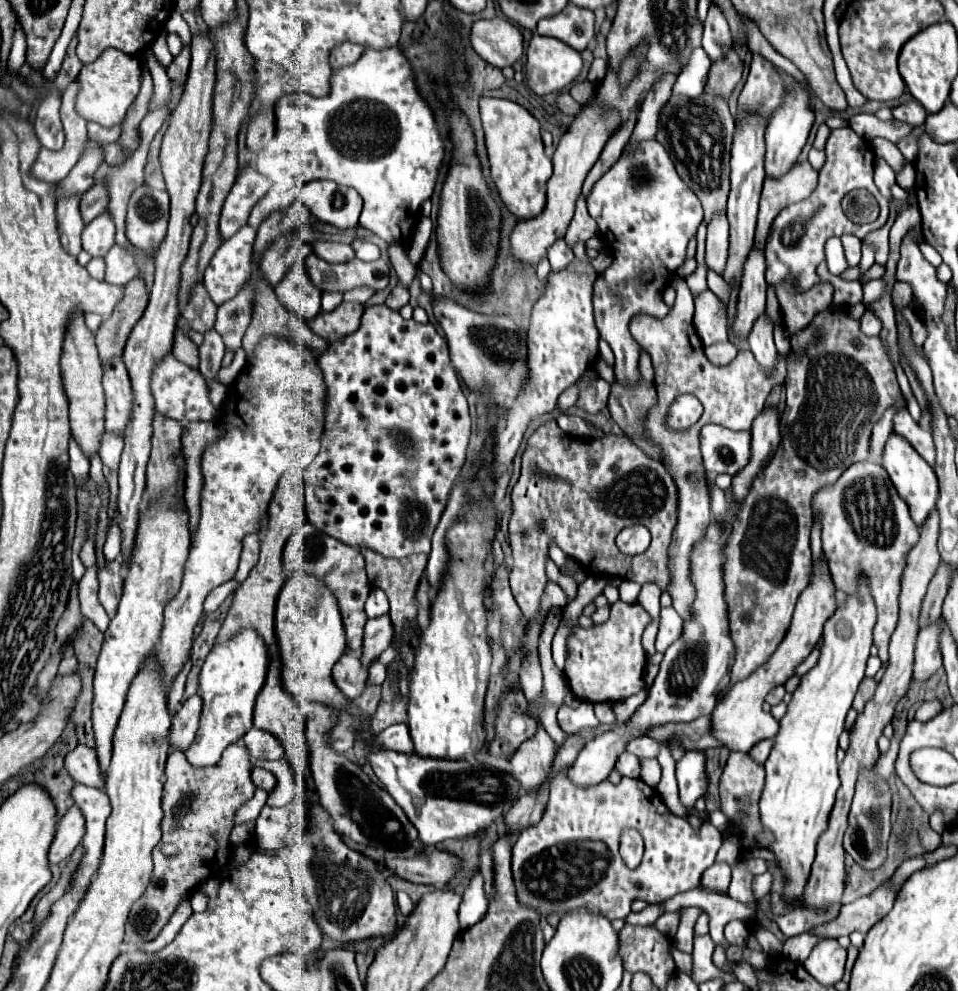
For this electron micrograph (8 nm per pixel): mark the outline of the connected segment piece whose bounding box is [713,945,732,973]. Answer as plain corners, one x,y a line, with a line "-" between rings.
716,945
717,947
715,948
715,951
713,953
714,955
714,964
719,968
723,969
726,972
730,973
731,972
731,965
732,963
728,961
725,955
725,950
721,945

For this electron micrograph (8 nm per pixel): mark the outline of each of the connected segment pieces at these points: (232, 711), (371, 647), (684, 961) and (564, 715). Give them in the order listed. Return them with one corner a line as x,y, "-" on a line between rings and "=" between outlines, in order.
245,629
237,633
237,637
231,637
227,643
215,645
211,649
199,675
199,693
203,697
199,731
193,745
189,745
185,751
185,757
193,767
217,765
223,751
253,727
253,705
265,683
267,665
269,651
265,649
261,637
251,629
=
389,615
369,619
365,625
365,635
363,635
361,663
369,667
373,661
377,661
381,653
391,645
391,639
393,639
393,627
389,621
=
671,945
671,955
673,955
673,959
675,959
677,969
683,969
683,971
691,973
691,955
681,953
681,951
679,951
675,945
=
581,701
581,705
575,707
575,709
567,707
567,705
561,705
559,713
557,713
557,719
559,719
559,727
565,733
577,733
583,727
599,726
599,721
593,713
593,705
585,703
585,701

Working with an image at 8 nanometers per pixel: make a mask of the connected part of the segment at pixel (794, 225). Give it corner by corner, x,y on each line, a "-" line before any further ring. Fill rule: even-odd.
851,127
833,129
827,139
825,153
827,153
827,161
819,171
819,185
813,191
813,195
801,203
785,207
773,221
773,227
765,245
765,261
767,261
765,277
767,277
767,283
779,283
779,281
785,281
787,277
795,277
797,285
803,291
811,289
817,283
829,281
835,289
835,305
855,305
863,299
861,283
845,281
841,277
833,277
831,273
823,273
823,277
817,273
819,265
825,261
825,241
829,237
835,237
835,235
841,237
845,233
851,233
855,237
865,237
867,233
883,227
889,217
889,203
873,183
875,155
869,141
857,135
-
853,189
867,189
877,199
881,213
875,223
857,225
857,223
851,223
847,215
843,213
841,199
845,197
847,191
853,191

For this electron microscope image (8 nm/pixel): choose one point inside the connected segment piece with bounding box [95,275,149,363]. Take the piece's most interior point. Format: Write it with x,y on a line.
111,337

